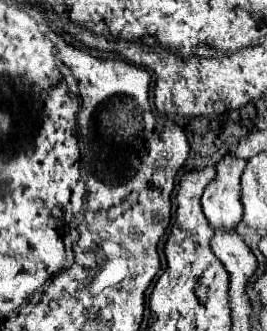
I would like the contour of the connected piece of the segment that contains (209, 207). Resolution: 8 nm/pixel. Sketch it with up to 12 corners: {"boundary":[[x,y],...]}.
{"boundary":[[226,155],[202,195],[214,231],[242,219],[240,177],[246,161]]}

